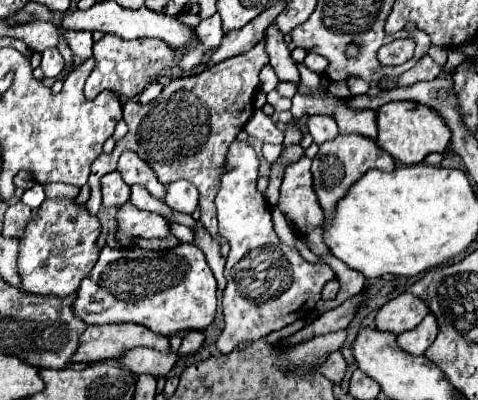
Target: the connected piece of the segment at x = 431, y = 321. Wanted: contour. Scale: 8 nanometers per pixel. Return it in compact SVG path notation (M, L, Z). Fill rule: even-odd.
M429 313L415 329L401 333L397 337L397 345L411 355L423 355L425 349L435 341L435 337L437 337L437 319L433 313Z

